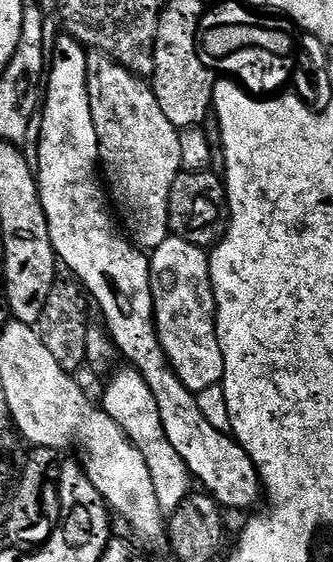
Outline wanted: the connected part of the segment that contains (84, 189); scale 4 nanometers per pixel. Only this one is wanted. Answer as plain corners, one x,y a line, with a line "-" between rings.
62,36
56,39
55,50
52,48
49,53
49,72
45,77
45,100
41,105
43,122
39,125
39,165
37,161
39,198
41,207
45,211
49,239
55,248
55,256
62,264
64,261
79,276
78,284
86,290
92,302
95,300
99,304
99,309
107,320
105,329
118,356
123,356
127,360
124,362
130,368
136,369
145,379
145,383
149,383
149,391
153,391
153,399
157,399
157,411
161,411
161,423
165,427
165,435
169,435
169,443
173,443
177,455
181,455
192,478
198,484
200,481
204,485
200,486
214,497
224,510
254,510
261,501
261,482
253,459
249,459
249,455
230,432
213,427
213,423
205,419
199,406
198,396
187,389
185,383
177,376
171,366
171,360
168,359
159,342
159,333
155,330
155,300
151,290
151,263
148,254
128,240
117,228
116,218
109,208
109,201
101,184
99,140
97,131
93,127
93,115
89,107
87,90
88,50
76,37

